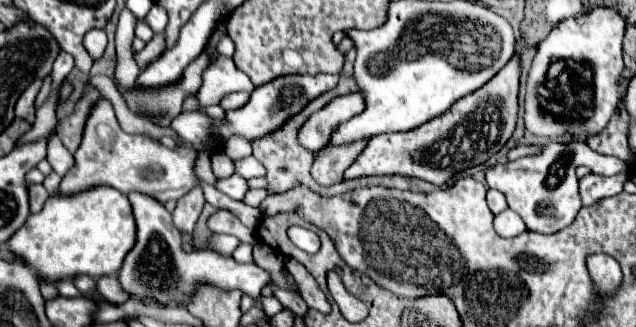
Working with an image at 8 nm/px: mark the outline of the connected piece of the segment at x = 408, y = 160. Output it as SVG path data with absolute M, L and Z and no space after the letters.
M515 53L509 63L489 81L485 87L461 97L443 115L427 121L405 133L381 133L369 139L367 149L345 171L345 179L363 175L413 175L429 181L437 187L449 183L449 179L469 167L485 163L493 157L513 135L517 123L517 95L521 77L521 55Z

